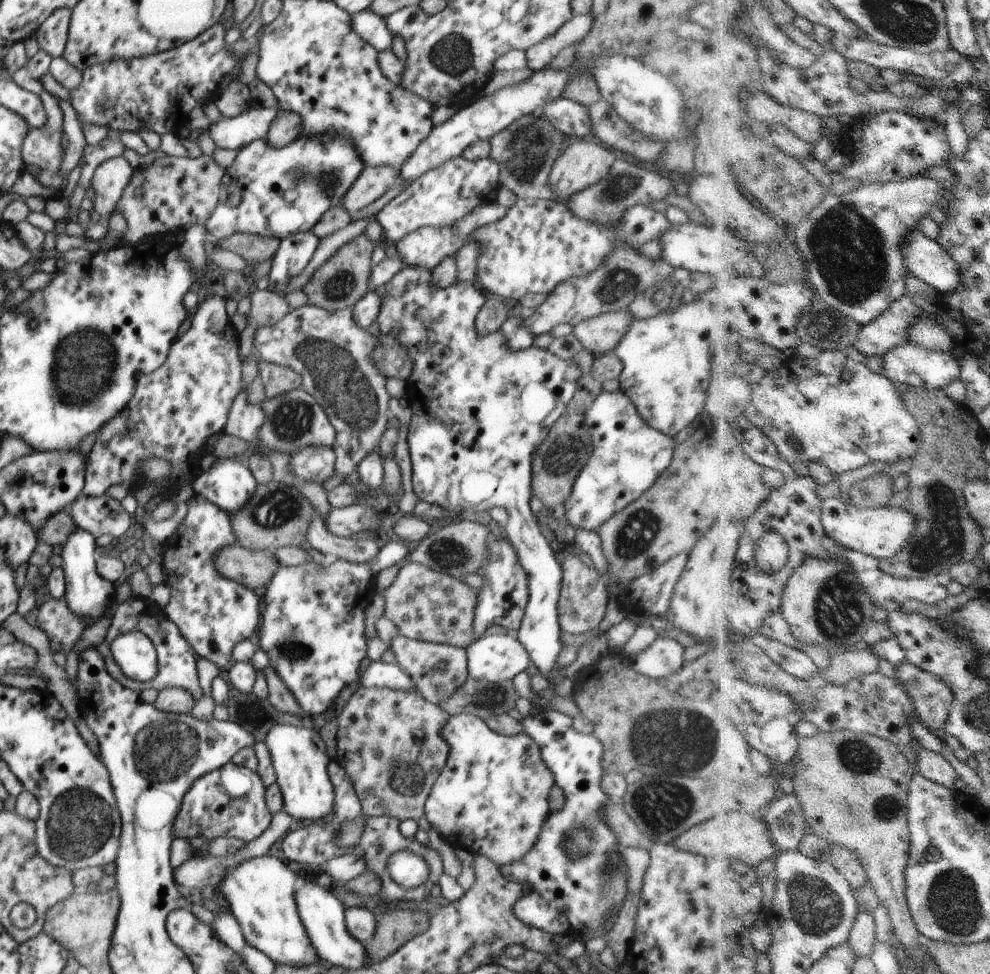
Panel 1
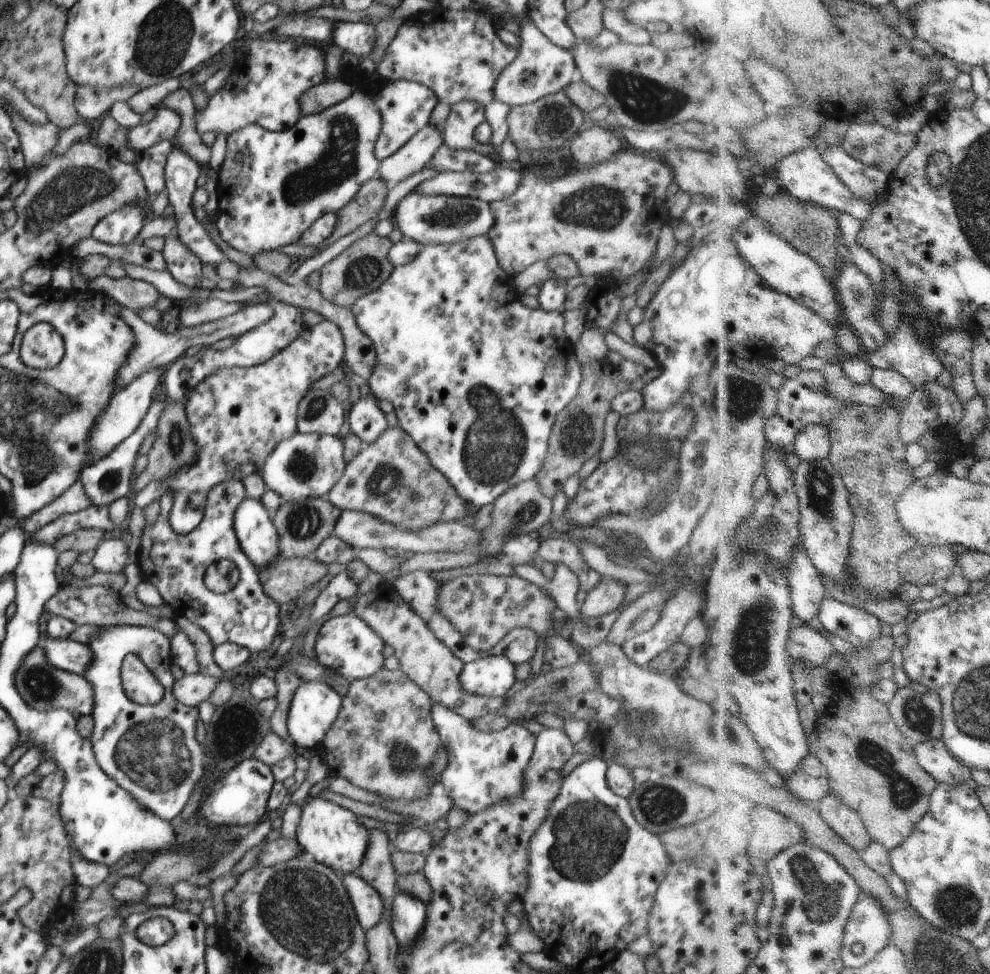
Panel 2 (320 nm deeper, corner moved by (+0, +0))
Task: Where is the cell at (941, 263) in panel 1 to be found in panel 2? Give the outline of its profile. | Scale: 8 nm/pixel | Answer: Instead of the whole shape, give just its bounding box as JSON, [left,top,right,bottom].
[778,146,874,222]

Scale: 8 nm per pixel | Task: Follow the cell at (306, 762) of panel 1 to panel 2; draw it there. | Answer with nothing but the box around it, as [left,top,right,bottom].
[295,797,369,875]

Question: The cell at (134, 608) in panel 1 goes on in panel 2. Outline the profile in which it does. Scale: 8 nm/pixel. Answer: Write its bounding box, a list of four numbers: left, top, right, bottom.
[121,654,165,705]

